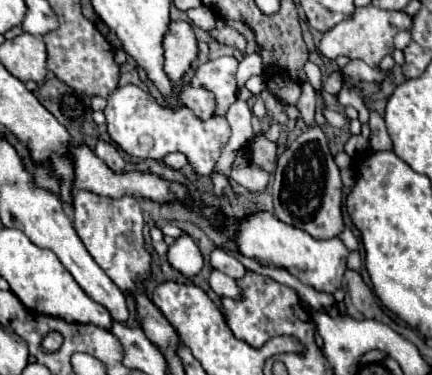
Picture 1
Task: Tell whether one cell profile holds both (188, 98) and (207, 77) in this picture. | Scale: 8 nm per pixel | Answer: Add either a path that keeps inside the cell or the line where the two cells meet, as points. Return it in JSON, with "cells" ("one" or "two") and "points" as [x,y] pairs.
{"cells":"two","points":[[188,83],[190,86],[196,88],[205,88],[206,90],[213,92],[215,98],[215,108],[213,115]]}

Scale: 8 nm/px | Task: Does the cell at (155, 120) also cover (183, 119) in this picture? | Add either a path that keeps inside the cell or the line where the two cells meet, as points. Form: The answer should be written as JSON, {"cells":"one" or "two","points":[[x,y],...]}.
{"cells":"one","points":[[169,126]]}

